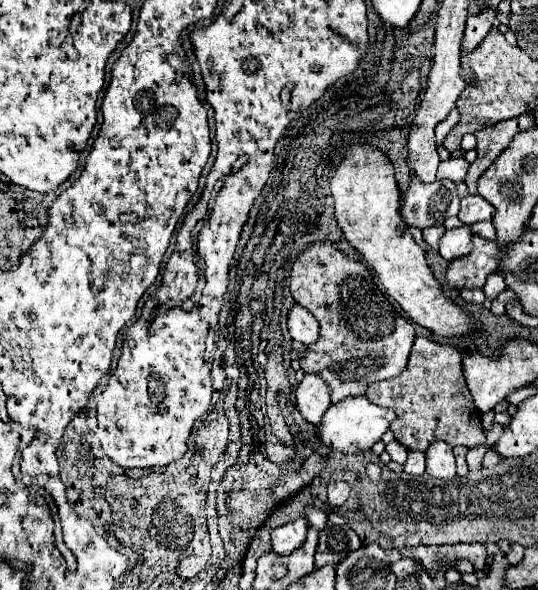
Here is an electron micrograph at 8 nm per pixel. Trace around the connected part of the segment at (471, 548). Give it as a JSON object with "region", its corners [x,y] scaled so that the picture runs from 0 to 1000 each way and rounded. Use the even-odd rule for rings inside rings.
{"region":[[[872,919],[872,922],[846,922],[846,925],[857,925],[857,936],[853,936],[857,946],[868,946],[887,966],[898,966],[901,942],[905,942],[905,922]]]}

